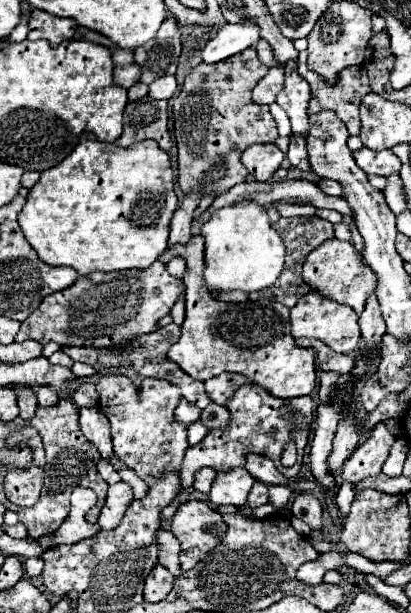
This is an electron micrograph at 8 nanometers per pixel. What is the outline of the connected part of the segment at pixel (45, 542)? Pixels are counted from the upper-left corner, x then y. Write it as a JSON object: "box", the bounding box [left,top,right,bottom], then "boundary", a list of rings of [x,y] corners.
{"box":[38,500,101,548],"boundary":[[[74,500],[72,502],[72,510],[70,510],[70,516],[64,520],[64,524],[60,526],[58,532],[54,534],[46,534],[38,540],[38,544],[42,548],[52,548],[52,546],[60,546],[60,544],[74,544],[74,542],[80,542],[84,538],[92,538],[96,536],[101,530],[98,524],[88,524],[84,520],[84,512],[82,512],[82,500]]]}

